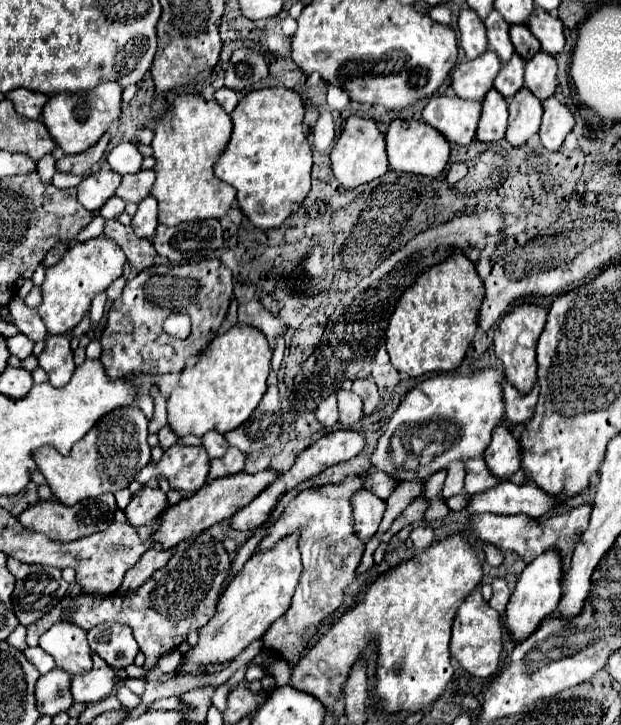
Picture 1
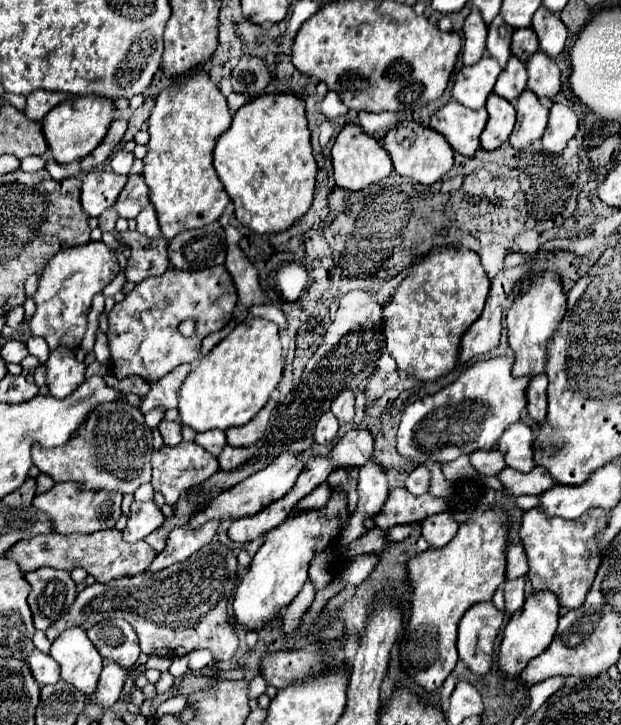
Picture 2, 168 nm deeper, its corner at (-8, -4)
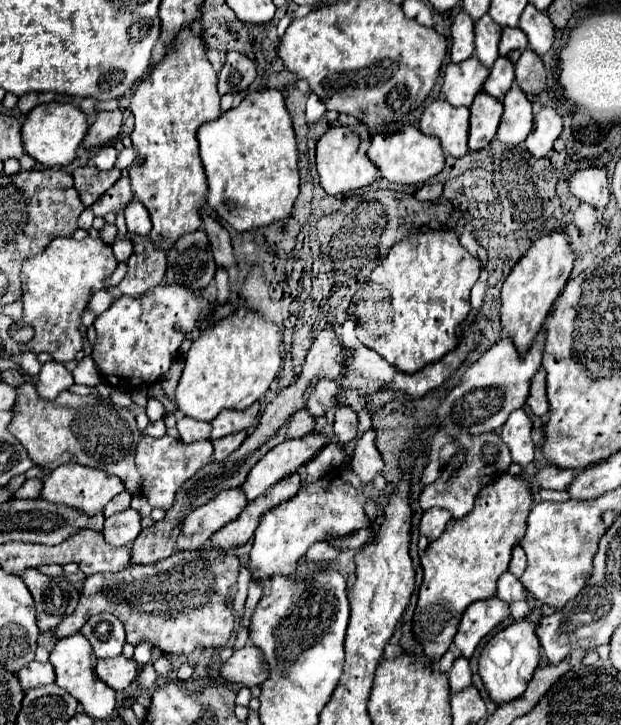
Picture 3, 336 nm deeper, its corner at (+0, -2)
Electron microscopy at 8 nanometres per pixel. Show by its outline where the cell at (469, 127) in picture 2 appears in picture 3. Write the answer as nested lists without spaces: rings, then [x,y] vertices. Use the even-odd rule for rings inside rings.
[[[446,101],[430,103],[418,123],[424,135],[440,139],[444,153],[462,157],[468,153],[468,117],[466,107],[452,107]]]

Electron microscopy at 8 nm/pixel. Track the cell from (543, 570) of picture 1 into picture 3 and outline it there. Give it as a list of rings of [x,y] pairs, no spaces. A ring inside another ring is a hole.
[[[538,609],[530,611],[526,619],[516,621],[510,627],[498,631],[482,649],[482,655],[478,659],[478,665],[480,665],[478,673],[482,677],[488,697],[496,705],[510,703],[512,699],[520,697],[520,693],[524,693],[526,689],[526,683],[532,679],[534,669],[540,665],[540,641],[532,629],[532,625],[536,625],[536,617],[542,617]]]

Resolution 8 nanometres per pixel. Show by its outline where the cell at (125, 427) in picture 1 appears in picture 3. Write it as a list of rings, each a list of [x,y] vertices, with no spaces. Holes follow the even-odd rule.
[[[22,383],[16,387],[16,391],[18,397],[12,405],[14,417],[8,429],[26,447],[30,459],[38,467],[54,471],[64,463],[80,463],[114,473],[126,483],[128,491],[140,491],[140,473],[134,463],[140,429],[136,427],[136,419],[128,409],[118,407],[110,399],[102,399],[96,393],[80,397],[70,391],[62,391],[56,399],[46,401],[36,393],[34,383]]]

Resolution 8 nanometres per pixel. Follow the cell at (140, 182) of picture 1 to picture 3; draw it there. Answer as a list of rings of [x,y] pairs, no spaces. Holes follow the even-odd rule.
[[[120,177],[92,207],[90,211],[96,215],[96,217],[104,217],[106,213],[114,211],[118,213],[120,209],[124,209],[130,201],[134,199],[134,193],[128,185],[128,177]]]

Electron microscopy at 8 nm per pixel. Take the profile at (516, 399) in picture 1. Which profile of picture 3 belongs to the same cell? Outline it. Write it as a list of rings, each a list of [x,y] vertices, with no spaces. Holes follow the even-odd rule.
[[[540,369],[534,375],[532,387],[530,387],[530,395],[528,395],[526,403],[530,405],[530,409],[532,409],[534,415],[538,415],[538,417],[546,415],[546,411],[548,411],[550,405],[548,405],[548,397],[546,397],[546,373],[544,373],[544,369]]]

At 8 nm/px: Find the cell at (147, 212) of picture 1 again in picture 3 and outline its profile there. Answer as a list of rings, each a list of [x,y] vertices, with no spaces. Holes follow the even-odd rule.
[[[134,201],[132,205],[128,205],[124,215],[126,215],[126,227],[128,227],[130,235],[134,235],[134,233],[148,235],[150,233],[152,223],[148,217],[148,209],[144,209],[144,205],[140,201]]]

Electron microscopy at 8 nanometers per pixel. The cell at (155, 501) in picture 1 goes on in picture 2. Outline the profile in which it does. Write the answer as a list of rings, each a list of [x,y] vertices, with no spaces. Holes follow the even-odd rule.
[[[134,501],[130,507],[126,531],[122,531],[122,535],[128,543],[142,541],[146,535],[156,531],[164,523],[164,519],[166,517],[154,501]]]

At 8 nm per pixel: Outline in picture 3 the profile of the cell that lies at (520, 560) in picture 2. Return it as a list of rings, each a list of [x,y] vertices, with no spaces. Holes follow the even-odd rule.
[[[516,545],[514,551],[512,551],[512,561],[510,561],[510,569],[508,571],[512,575],[516,575],[516,577],[522,577],[524,569],[526,569],[526,555],[524,555],[524,549],[520,545]]]

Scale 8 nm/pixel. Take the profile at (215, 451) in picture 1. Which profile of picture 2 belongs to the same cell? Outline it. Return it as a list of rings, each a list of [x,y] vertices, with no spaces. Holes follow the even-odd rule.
[[[206,431],[206,433],[198,433],[196,435],[196,443],[202,445],[206,451],[210,451],[214,457],[220,455],[220,451],[226,445],[226,435],[224,431]]]

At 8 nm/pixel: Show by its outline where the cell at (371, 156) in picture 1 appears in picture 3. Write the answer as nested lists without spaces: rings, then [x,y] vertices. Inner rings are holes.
[[[332,127],[316,143],[316,169],[320,175],[320,185],[328,195],[344,195],[348,191],[362,189],[372,185],[372,181],[378,177],[376,165],[372,165],[372,161],[358,151],[358,145],[360,139],[350,127]]]

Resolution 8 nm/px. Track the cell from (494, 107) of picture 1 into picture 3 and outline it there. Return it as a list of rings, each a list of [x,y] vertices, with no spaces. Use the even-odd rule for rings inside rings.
[[[488,93],[476,95],[470,105],[470,131],[468,131],[468,147],[472,151],[484,149],[496,135],[498,123],[502,117],[502,105],[498,99]]]

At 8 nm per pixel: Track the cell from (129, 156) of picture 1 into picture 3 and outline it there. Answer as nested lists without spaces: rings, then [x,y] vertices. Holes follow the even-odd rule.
[[[106,145],[106,147],[98,149],[90,159],[92,159],[92,165],[98,169],[112,169],[116,155],[118,155],[118,151],[112,145]]]

